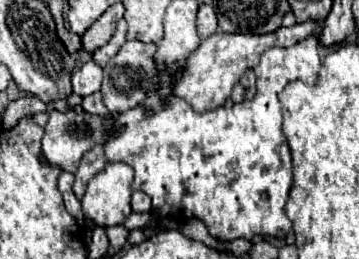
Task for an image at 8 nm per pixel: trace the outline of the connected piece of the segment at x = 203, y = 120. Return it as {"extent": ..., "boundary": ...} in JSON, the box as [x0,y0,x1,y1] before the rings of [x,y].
{"extent":[105,36,319,240],"boundary":[[[315,36],[301,40],[289,48],[269,48],[261,54],[259,64],[253,68],[257,76],[257,94],[251,100],[233,104],[233,108],[217,108],[205,114],[195,114],[193,108],[177,98],[169,96],[159,112],[145,114],[141,106],[119,114],[117,128],[105,144],[105,156],[109,162],[125,162],[135,170],[133,190],[141,190],[151,196],[153,208],[163,216],[181,218],[181,222],[199,218],[209,234],[219,240],[253,238],[259,234],[269,234],[275,238],[285,238],[291,230],[291,222],[285,214],[285,204],[289,200],[289,190],[293,186],[291,174],[291,150],[287,138],[281,130],[281,108],[277,94],[291,80],[303,80],[315,84],[319,74],[319,40]]]}

